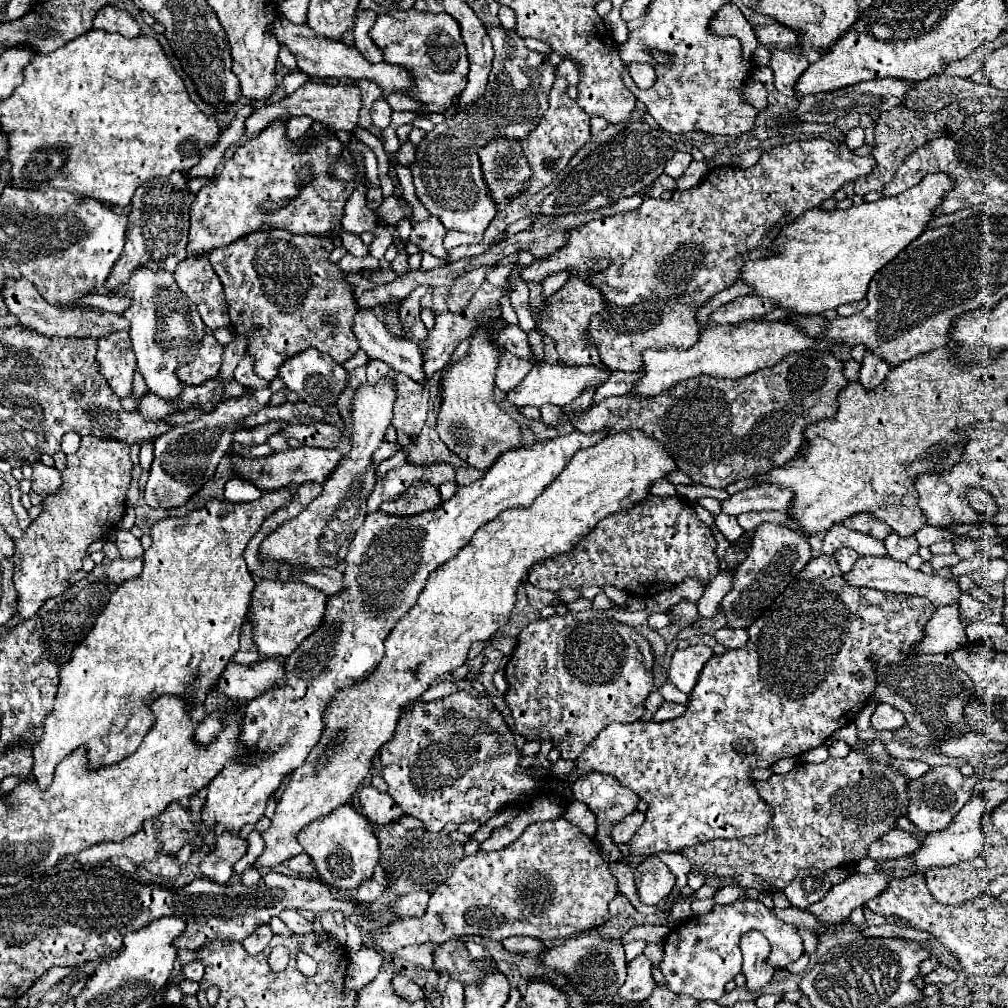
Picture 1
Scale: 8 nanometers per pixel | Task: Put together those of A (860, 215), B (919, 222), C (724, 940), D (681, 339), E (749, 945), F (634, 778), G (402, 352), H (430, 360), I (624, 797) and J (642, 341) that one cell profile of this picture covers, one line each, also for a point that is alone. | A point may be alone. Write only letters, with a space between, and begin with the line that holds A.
A B
C
D J
E
F
G
H
I

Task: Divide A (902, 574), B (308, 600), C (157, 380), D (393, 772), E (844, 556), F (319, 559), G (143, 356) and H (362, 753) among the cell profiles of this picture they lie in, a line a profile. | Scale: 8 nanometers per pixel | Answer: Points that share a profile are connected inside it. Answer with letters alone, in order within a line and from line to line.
A
B
C G
D
E
F
H

